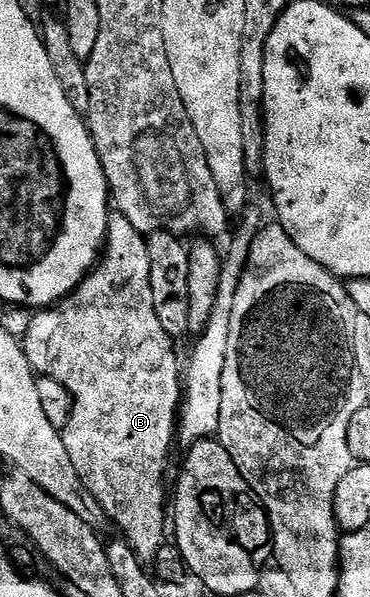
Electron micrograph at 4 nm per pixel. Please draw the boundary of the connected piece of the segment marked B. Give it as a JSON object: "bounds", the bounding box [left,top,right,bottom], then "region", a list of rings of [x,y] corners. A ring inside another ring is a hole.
{"bounds":[23,215,183,563],"region":[[[120,215],[110,216],[109,230],[105,236],[105,247],[92,271],[79,282],[76,289],[69,293],[62,301],[48,306],[36,314],[37,317],[29,325],[29,330],[23,336],[25,354],[31,363],[34,373],[55,379],[55,383],[63,383],[73,400],[71,419],[67,427],[61,430],[61,438],[67,447],[67,455],[71,455],[71,467],[83,479],[87,491],[99,499],[103,511],[110,522],[122,529],[124,540],[128,541],[135,555],[143,563],[153,563],[157,560],[157,553],[162,545],[166,544],[165,537],[165,492],[167,486],[164,481],[166,465],[170,464],[169,448],[175,445],[175,434],[179,429],[179,410],[183,396],[183,365],[177,362],[177,349],[174,338],[163,331],[159,319],[155,316],[155,295],[151,295],[151,255],[147,255],[147,237],[131,225],[126,217]]]}

